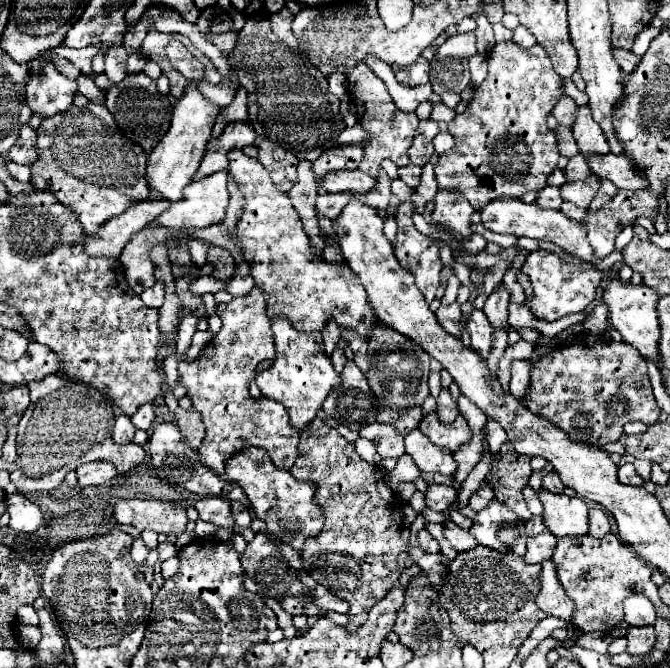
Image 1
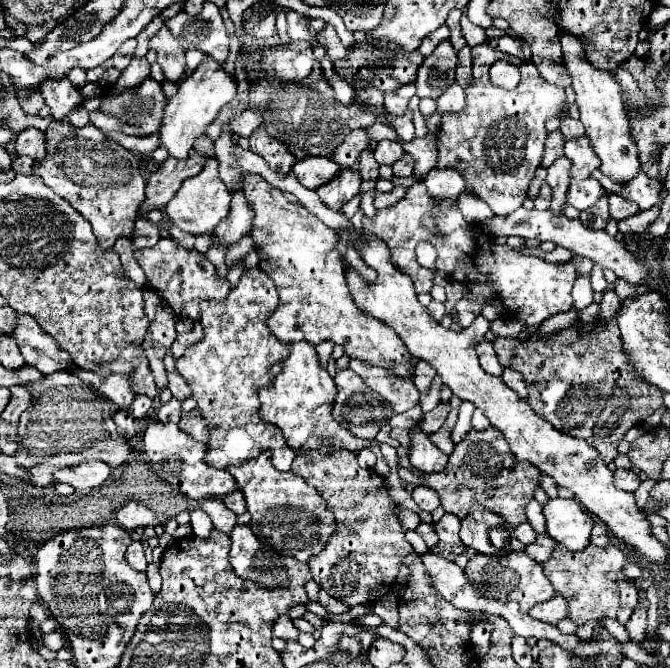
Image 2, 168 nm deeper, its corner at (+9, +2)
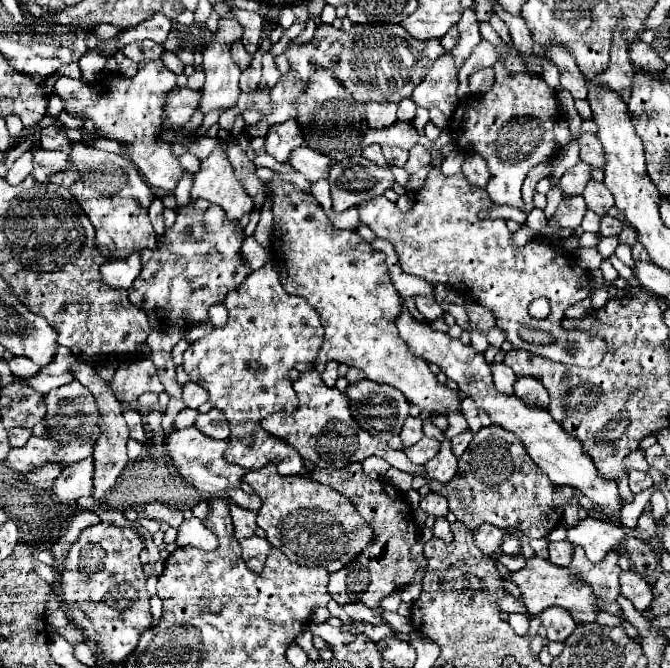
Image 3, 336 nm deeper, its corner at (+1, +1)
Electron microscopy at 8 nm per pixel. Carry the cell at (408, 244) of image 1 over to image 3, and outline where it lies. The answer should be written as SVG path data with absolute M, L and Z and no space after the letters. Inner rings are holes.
M432 168L408 212L400 212L394 202L386 200L386 196L378 196L362 204L360 222L370 226L378 238L384 238L394 246L398 262L406 274L420 276L432 286L440 282L450 284L490 308L496 316L496 326L506 332L506 338L514 348L524 348L556 360L556 342L566 340L568 344L576 344L576 348L572 356L562 356L562 362L568 364L576 360L574 364L596 366L602 360L602 340L590 338L586 332L564 332L558 324L564 318L566 308L588 298L589 275L586 270L580 270L566 256L554 254L548 244L530 242L522 248L514 246L510 242L512 232L506 228L504 220L478 218L478 212L490 204L486 190L470 186L462 172L446 178L438 168ZM536 298L546 298L550 302L550 322L530 318L528 304ZM522 326L546 330L556 342L548 346L528 344L520 338Z

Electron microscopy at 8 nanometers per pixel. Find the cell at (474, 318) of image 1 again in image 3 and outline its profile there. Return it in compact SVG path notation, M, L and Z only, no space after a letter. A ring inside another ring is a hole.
M492 362L490 366L492 366L492 376L494 376L496 388L502 392L514 392L514 388L512 388L512 384L516 382L514 370L510 370L510 366L504 362Z

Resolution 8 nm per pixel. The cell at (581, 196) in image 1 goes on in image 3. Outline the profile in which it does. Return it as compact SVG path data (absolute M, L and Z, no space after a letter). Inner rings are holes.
M590 180L586 184L586 190L582 192L586 204L588 204L588 210L596 212L596 214L606 214L612 206L614 206L614 198L610 198L610 192L606 190L604 182L596 182L596 180Z

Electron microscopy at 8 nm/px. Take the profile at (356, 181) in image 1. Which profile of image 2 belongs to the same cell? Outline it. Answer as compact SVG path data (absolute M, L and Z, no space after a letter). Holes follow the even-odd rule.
M306 157L294 163L292 173L306 189L318 189L340 171L340 165L328 157Z

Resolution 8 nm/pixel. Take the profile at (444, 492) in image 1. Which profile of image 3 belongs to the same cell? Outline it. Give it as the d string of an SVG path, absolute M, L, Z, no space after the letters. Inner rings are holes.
M434 492L422 496L420 506L422 506L428 514L432 514L432 516L446 516L446 514L450 512L446 498L444 498L444 496L438 496L438 494L434 494Z

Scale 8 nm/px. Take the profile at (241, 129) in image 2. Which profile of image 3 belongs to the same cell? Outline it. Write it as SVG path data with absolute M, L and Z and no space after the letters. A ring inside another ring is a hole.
M322 24L316 30L310 44L290 46L286 50L286 54L290 58L290 66L294 70L294 80L278 80L278 84L270 93L272 113L264 116L258 124L246 126L250 136L264 136L270 124L282 123L291 118L296 118L296 110L294 110L292 102L298 98L298 92L306 86L310 74L318 66L334 70L336 78L350 92L354 92L356 86L376 84L376 90L380 92L380 96L376 94L378 102L396 102L398 104L402 98L410 98L412 90L426 76L426 70L434 64L434 58L438 58L438 54L446 52L438 40L418 42L418 40L410 38L408 32L400 24L386 24L386 26L356 24L356 26L352 26L352 30L354 32L342 32L342 30L334 30L328 24Z

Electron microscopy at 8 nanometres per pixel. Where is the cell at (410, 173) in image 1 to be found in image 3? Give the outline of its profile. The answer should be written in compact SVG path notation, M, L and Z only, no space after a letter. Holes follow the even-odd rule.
M416 144L414 148L410 148L410 158L408 158L408 162L404 164L404 170L406 170L408 174L414 174L414 172L418 172L420 168L424 168L424 166L428 166L428 164L430 164L430 152L428 152L424 146Z

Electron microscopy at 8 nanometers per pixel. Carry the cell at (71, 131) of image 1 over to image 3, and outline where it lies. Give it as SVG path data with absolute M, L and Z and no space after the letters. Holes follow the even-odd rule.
M72 142L70 144L71 151L69 154L70 164L72 168L66 172L56 172L50 176L50 182L60 184L60 176L64 186L74 194L74 198L78 200L78 204L82 206L82 210L86 212L86 216L90 218L90 222L96 228L96 242L98 248L102 250L102 254L112 256L112 258L126 258L132 250L144 250L144 248L156 248L158 240L154 234L154 228L148 220L148 206L154 200L154 194L150 190L150 186L144 182L142 174L134 168L134 164L130 162L128 156L122 154L110 154L104 150L98 150L90 144L84 142Z

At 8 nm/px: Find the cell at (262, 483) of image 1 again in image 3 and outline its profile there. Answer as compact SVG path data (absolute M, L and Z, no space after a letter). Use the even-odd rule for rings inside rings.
M268 462L260 470L248 472L244 482L248 482L262 498L258 526L266 532L268 542L282 550L296 564L322 566L328 572L336 572L354 556L358 556L362 546L366 546L366 542L372 538L370 526L356 514L348 498L310 480L308 476L280 476L274 462Z

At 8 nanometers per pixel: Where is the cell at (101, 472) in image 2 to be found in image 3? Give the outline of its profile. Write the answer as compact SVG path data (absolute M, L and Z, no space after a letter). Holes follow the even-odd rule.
M88 456L64 468L62 474L54 480L52 490L62 502L74 502L80 496L92 496L94 494L94 458Z

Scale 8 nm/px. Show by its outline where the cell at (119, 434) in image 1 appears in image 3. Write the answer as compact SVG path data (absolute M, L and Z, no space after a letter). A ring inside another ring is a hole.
M126 408L126 410L124 410L123 417L129 428L130 437L141 443L144 442L146 435L143 429L142 415L136 410Z

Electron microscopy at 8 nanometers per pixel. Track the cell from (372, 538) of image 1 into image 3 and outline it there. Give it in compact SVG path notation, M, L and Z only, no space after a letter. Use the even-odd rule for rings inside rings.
M354 462L344 468L318 468L308 472L308 476L324 486L330 486L332 490L346 496L358 514L370 524L374 530L374 540L364 548L352 562L348 562L342 570L330 574L328 592L338 604L348 602L366 602L366 604L380 604L380 600L410 584L416 574L416 562L410 558L410 546L416 542L416 522L412 518L410 504L398 488L394 488L388 482L372 480L364 474L362 464Z

